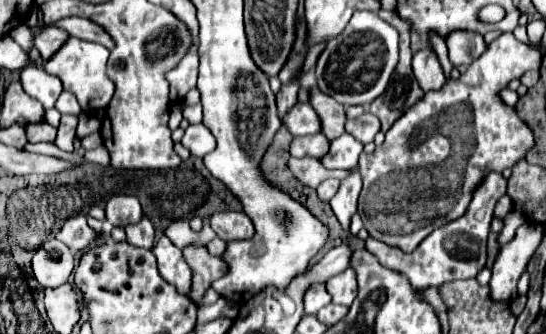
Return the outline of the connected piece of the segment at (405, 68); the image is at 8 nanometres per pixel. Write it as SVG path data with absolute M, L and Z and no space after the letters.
M401 23L403 29L399 31L401 43L399 43L399 63L395 69L395 75L391 77L391 83L387 85L387 91L379 95L371 103L371 113L381 119L381 131L385 133L407 109L411 109L425 93L421 91L413 71L411 71L411 49L409 49L409 25Z

